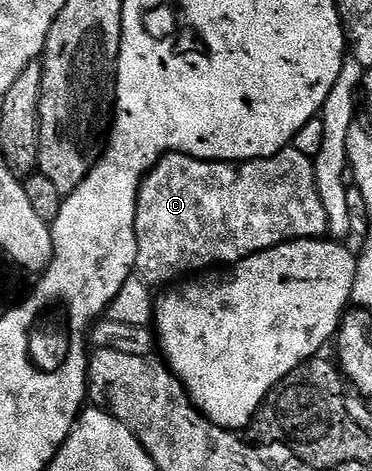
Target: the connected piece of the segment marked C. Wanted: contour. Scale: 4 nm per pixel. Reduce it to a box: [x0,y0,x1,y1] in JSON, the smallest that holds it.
[135,147,328,286]

